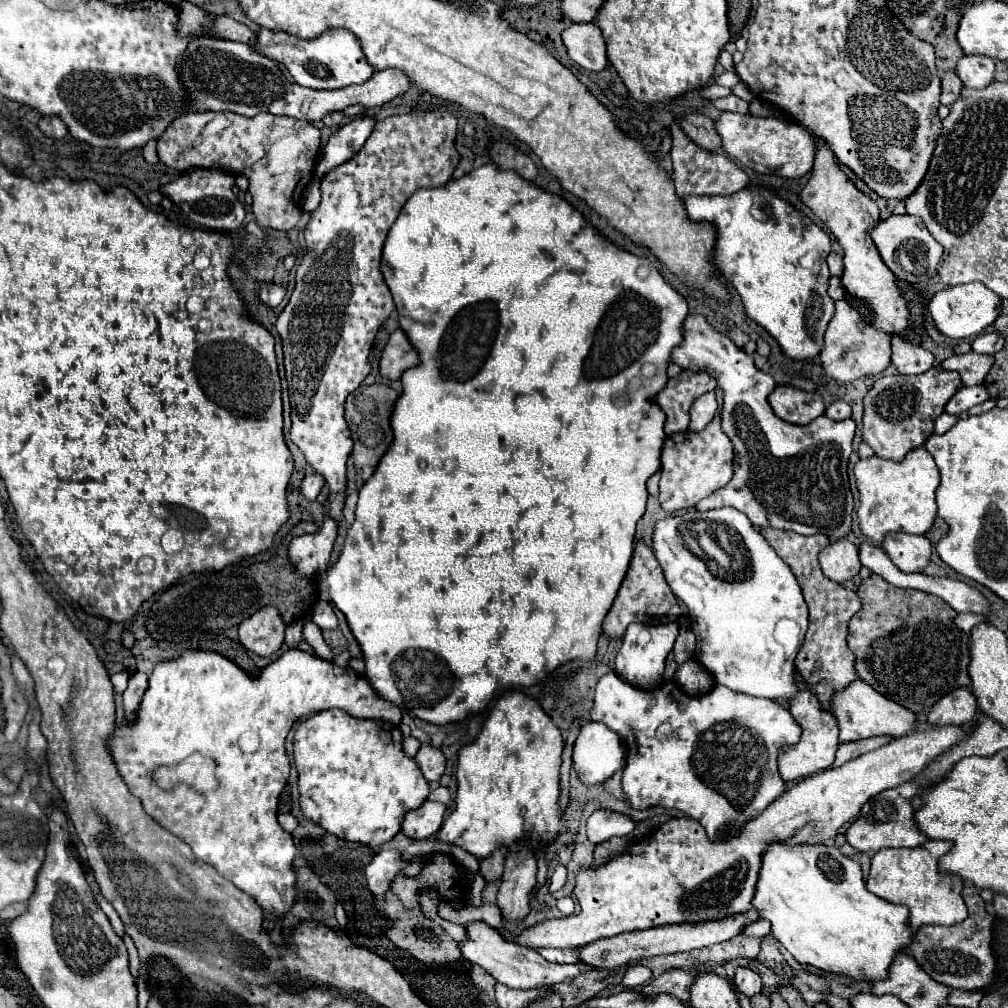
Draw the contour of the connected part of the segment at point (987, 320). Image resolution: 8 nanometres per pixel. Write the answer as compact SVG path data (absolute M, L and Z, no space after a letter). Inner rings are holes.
M958 284L946 290L940 290L934 294L934 298L928 304L928 312L936 324L936 328L948 336L948 338L970 338L978 336L986 326L994 322L994 318L1000 314L1002 300L984 284Z

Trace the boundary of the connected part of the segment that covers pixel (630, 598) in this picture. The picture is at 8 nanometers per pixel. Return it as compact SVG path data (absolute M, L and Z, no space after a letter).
M636 542L632 564L626 572L626 578L620 586L620 592L604 620L604 632L610 634L610 638L622 636L626 626L632 622L644 622L644 624L666 624L680 618L680 606L676 596L670 592L670 586L666 584L664 572L660 570L660 564L656 562L652 550L644 546L642 542Z

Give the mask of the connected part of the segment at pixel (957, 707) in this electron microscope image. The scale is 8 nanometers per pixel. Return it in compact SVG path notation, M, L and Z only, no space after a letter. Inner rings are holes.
M970 688L954 690L936 702L928 712L928 724L932 726L962 726L976 718L978 702Z

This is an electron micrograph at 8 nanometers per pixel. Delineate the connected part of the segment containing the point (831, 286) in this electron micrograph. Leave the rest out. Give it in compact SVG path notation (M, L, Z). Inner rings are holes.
M830 276L830 280L828 280L828 296L832 300L844 298L844 286L842 286L842 282L840 282L838 276Z

